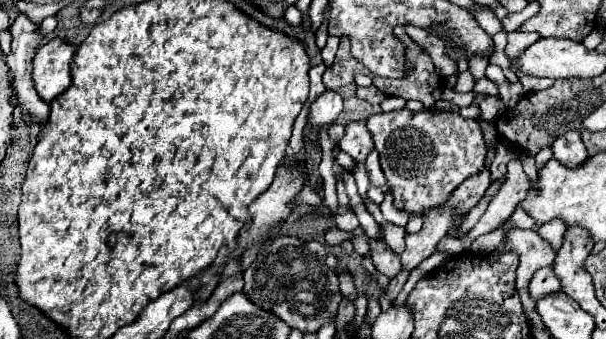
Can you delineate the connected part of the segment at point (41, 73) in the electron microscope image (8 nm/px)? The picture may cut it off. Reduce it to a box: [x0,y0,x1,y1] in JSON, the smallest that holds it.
[33,37,75,103]

